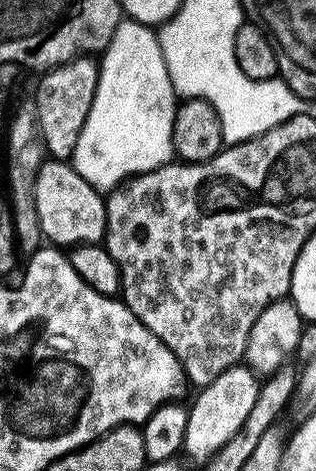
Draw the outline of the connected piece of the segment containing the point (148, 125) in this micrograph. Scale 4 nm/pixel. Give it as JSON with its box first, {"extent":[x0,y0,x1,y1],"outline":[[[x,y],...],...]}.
{"extent":[71,20,175,191],"outline":[[[123,20],[115,28],[109,46],[100,55],[95,100],[91,104],[91,112],[87,112],[87,120],[79,132],[71,159],[71,165],[77,169],[79,176],[83,176],[83,180],[87,180],[87,184],[96,190],[112,191],[130,176],[146,174],[157,166],[166,165],[174,157],[175,95],[167,64],[163,60],[161,43],[153,34],[156,33],[141,22]]]}

